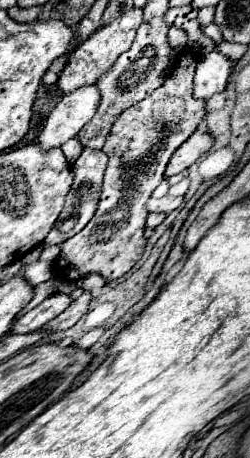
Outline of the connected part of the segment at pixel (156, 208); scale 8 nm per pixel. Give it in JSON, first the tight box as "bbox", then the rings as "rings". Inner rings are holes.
{"bbox":[145,196,183,214],"rings":[[[163,196],[163,198],[149,198],[145,208],[147,208],[149,212],[165,212],[165,214],[169,214],[169,212],[177,210],[177,208],[181,206],[181,202],[183,202],[183,198],[173,198],[173,196]]]}

